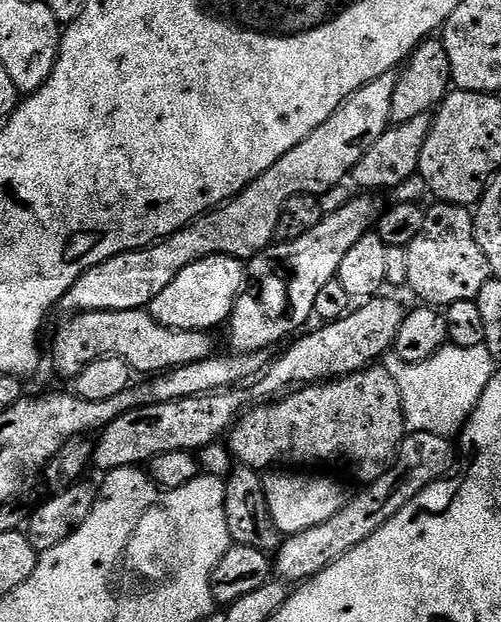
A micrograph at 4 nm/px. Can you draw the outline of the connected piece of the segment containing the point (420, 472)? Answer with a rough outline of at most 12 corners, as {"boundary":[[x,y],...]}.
{"boundary":[[403,435],[383,476],[323,524],[281,541],[283,581],[302,582],[351,552],[415,499],[456,448]]}

